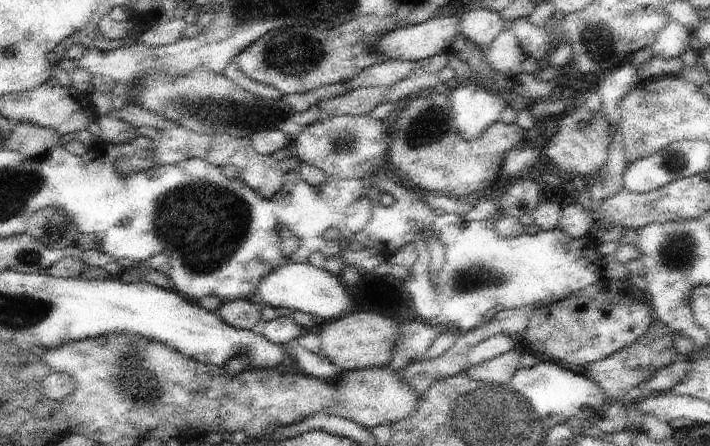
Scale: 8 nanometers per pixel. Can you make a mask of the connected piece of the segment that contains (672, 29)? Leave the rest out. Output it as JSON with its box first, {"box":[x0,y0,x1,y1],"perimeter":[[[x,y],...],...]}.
{"box":[651,20,692,59],"perimeter":[[[671,20],[651,44],[655,56],[661,56],[665,59],[680,56],[680,54],[689,49],[688,43],[692,31],[678,21]]]}

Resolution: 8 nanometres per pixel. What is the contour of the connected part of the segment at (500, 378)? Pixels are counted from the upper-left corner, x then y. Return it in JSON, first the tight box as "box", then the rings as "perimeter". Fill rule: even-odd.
{"box":[465,349,520,385],"perimeter":[[[511,349],[482,364],[470,365],[465,373],[473,379],[510,385],[512,377],[520,368],[520,356],[517,349]]]}

